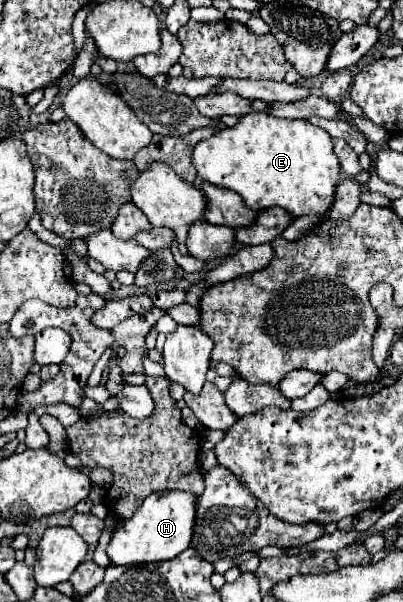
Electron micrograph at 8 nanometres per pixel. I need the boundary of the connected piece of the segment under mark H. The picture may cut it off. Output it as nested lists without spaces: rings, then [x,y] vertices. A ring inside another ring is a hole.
[[[179,491],[153,493],[143,501],[143,505],[135,511],[131,519],[125,519],[117,525],[105,553],[113,565],[167,561],[191,545],[193,525],[195,525],[195,497]]]

